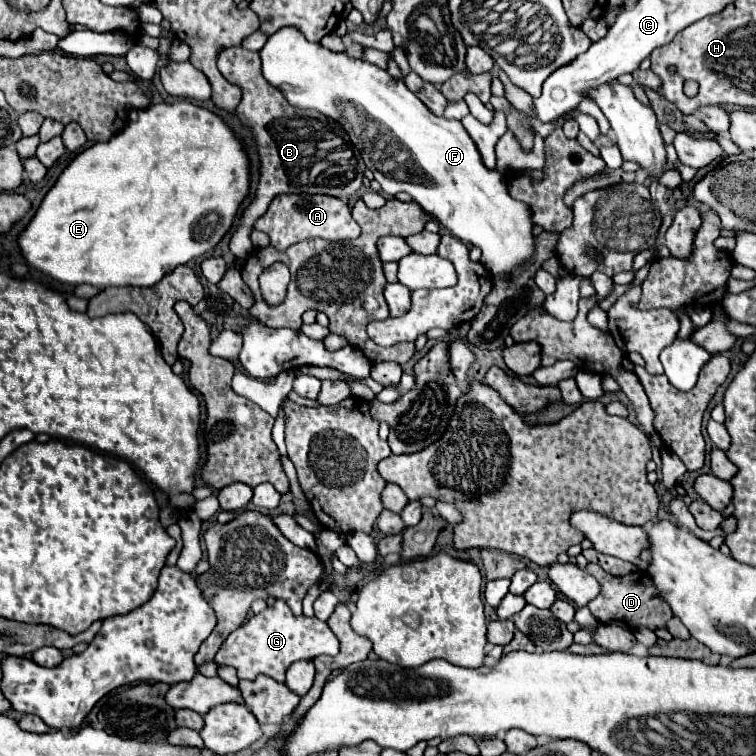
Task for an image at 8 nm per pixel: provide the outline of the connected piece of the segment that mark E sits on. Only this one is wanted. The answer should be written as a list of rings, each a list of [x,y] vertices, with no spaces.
[[[180,100],[174,104],[166,104],[166,102],[150,104],[148,108],[138,110],[138,120],[130,122],[112,140],[98,142],[98,144],[86,148],[66,166],[66,170],[60,174],[54,188],[42,200],[36,216],[28,224],[28,228],[20,234],[18,244],[20,244],[20,250],[22,250],[24,258],[28,260],[28,264],[32,264],[34,268],[38,268],[38,270],[42,270],[42,272],[50,274],[52,278],[66,282],[66,284],[74,284],[74,286],[92,284],[100,290],[104,290],[108,286],[154,286],[168,272],[172,272],[176,266],[186,264],[188,260],[206,254],[224,238],[224,234],[234,224],[238,208],[244,202],[244,198],[248,196],[248,190],[250,190],[248,154],[244,150],[244,144],[238,140],[238,136],[232,132],[232,128],[218,114],[214,114],[202,106],[196,106],[192,102],[186,102],[186,100]]]

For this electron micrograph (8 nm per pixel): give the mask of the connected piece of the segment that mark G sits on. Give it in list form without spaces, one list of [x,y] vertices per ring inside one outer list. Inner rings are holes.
[[[276,600],[274,606],[254,614],[244,626],[240,626],[240,630],[234,630],[218,650],[214,662],[236,668],[238,678],[256,680],[256,676],[264,674],[276,682],[284,682],[284,674],[292,662],[316,658],[322,654],[336,656],[338,648],[340,646],[326,622],[318,620],[316,616],[294,616],[284,600]]]

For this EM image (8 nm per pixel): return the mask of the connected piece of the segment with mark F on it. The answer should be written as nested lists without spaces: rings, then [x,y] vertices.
[[[284,28],[268,38],[260,50],[262,76],[276,86],[292,106],[312,108],[324,116],[340,122],[350,134],[352,144],[362,154],[364,164],[372,170],[374,180],[380,184],[386,196],[396,196],[398,192],[408,192],[428,214],[446,226],[452,236],[482,250],[482,264],[492,272],[510,272],[520,266],[528,256],[534,254],[532,220],[524,202],[516,202],[508,196],[504,186],[504,174],[484,168],[480,154],[468,138],[468,132],[458,120],[448,120],[444,116],[432,114],[420,98],[406,88],[402,80],[392,78],[386,70],[368,64],[366,60],[352,60],[346,54],[332,52],[320,44],[308,42],[298,30]]]

